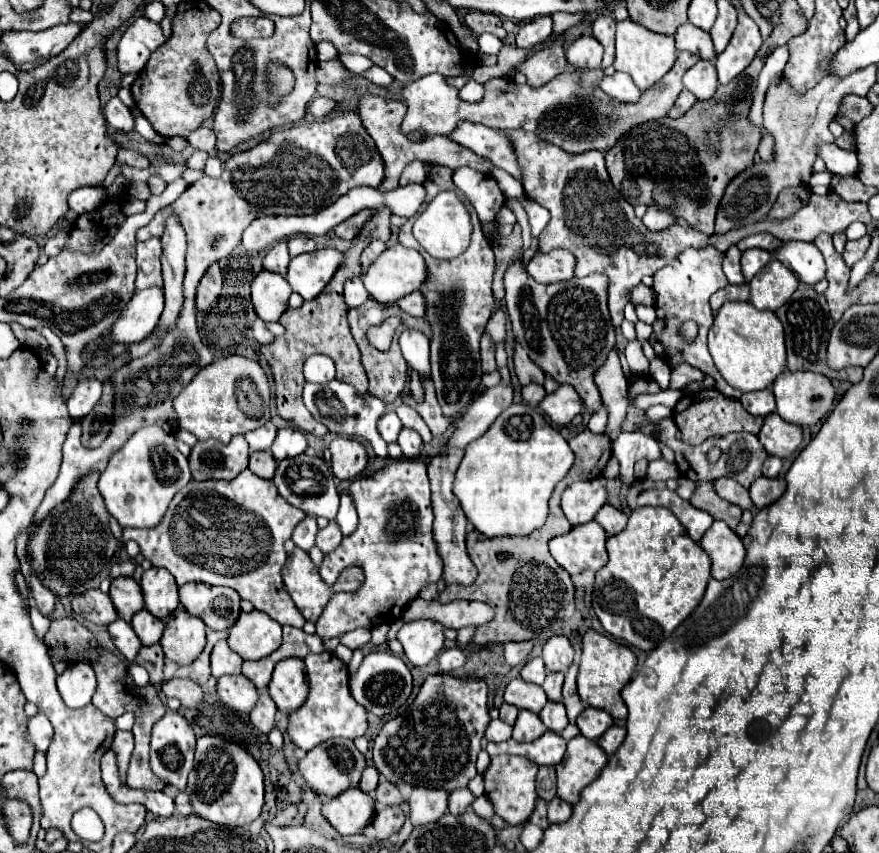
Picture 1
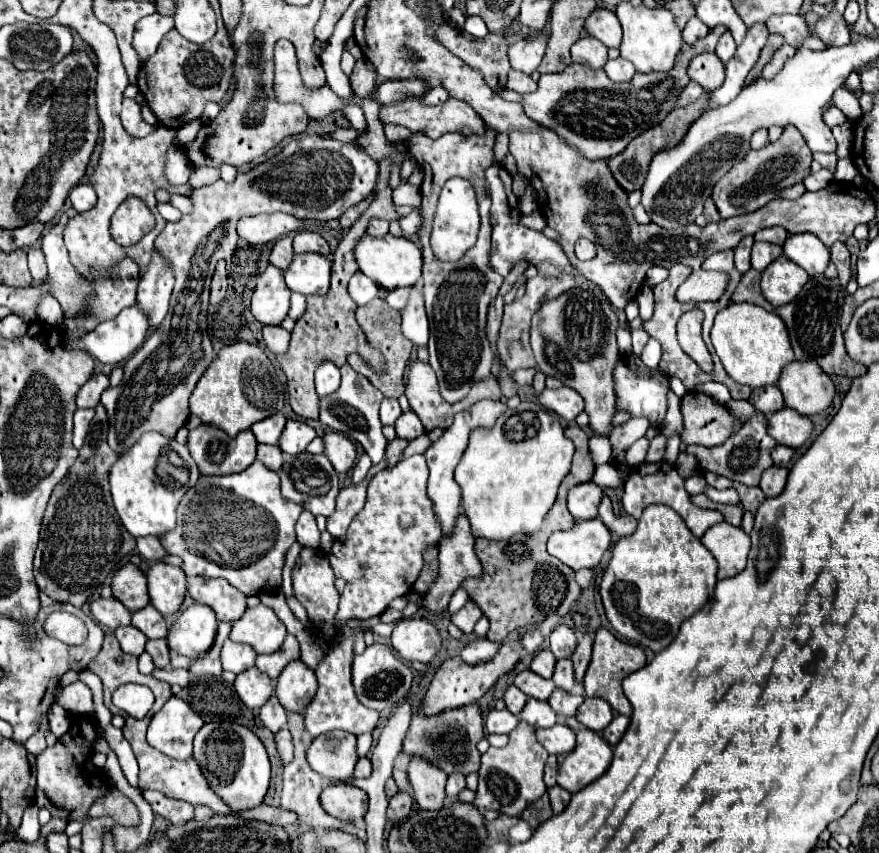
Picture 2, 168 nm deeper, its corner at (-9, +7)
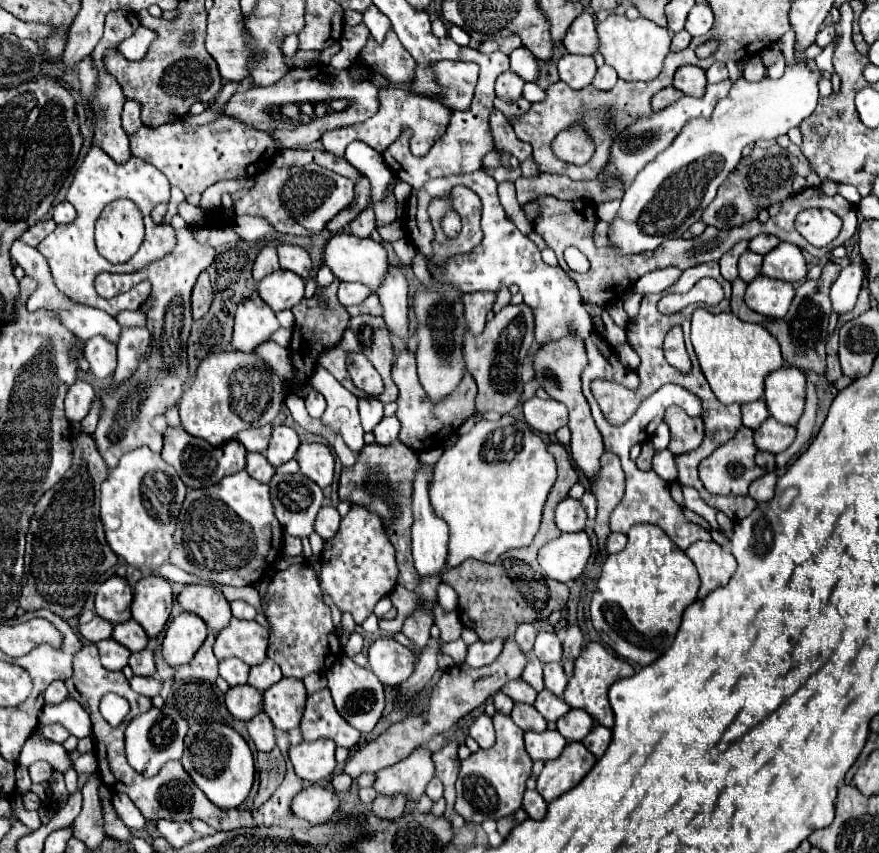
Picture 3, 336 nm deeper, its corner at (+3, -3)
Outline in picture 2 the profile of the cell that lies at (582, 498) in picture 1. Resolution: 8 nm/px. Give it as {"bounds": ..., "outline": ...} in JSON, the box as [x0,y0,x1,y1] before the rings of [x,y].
{"bounds":[568,482,604,520],"outline":[[[584,482],[568,492],[568,510],[576,520],[590,520],[598,516],[598,504],[604,492],[598,484]]]}

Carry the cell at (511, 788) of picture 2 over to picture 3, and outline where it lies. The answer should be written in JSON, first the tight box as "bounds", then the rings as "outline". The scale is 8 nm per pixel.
{"bounds":[454,712,532,822],"outline":[[[496,712],[494,718],[496,744],[488,750],[478,750],[470,758],[462,760],[460,774],[456,780],[456,804],[454,810],[466,822],[484,822],[512,816],[522,806],[522,794],[526,790],[526,780],[532,772],[532,758],[524,750],[524,732],[512,722],[510,716]]]}

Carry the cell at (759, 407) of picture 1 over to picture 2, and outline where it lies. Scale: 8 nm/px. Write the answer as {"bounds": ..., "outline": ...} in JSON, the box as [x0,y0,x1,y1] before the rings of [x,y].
{"bounds":[748,386,784,414],"outline":[[[760,386],[752,390],[752,396],[748,398],[748,402],[752,402],[752,406],[756,410],[760,410],[762,414],[770,414],[776,412],[784,406],[784,398],[778,386]]]}

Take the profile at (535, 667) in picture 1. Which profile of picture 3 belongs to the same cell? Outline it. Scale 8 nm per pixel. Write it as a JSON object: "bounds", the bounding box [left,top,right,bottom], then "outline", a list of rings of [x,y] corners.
{"bounds":[522,658,544,692],"outline":[[[530,658],[530,662],[526,664],[524,672],[522,672],[522,680],[528,682],[536,692],[544,690],[544,680],[542,680],[542,662],[536,658]]]}

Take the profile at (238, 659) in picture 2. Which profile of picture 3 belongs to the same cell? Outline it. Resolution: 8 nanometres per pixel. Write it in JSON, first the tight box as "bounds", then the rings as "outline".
{"bounds":[220,658,250,686],"outline":[[[228,658],[228,660],[222,660],[222,662],[220,662],[220,676],[222,676],[230,686],[244,684],[244,682],[248,680],[248,672],[250,672],[250,666],[244,664],[244,662],[238,660],[238,658]]]}

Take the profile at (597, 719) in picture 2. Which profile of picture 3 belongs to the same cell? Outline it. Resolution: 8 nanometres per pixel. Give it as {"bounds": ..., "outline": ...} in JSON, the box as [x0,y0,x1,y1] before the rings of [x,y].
{"bounds":[558,710,594,742],"outline":[[[570,710],[566,716],[562,716],[558,720],[558,732],[570,742],[584,740],[588,736],[588,732],[592,730],[592,726],[594,726],[594,720],[584,710]]]}

